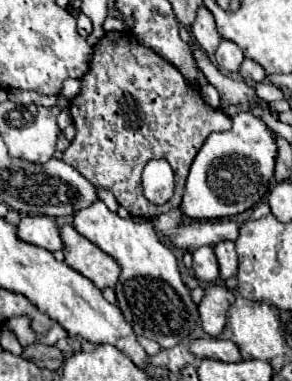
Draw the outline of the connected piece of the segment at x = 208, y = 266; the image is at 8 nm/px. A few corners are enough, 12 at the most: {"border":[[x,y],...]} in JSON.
{"border":[[213,248],[193,252],[193,272],[205,284],[219,278]]}

